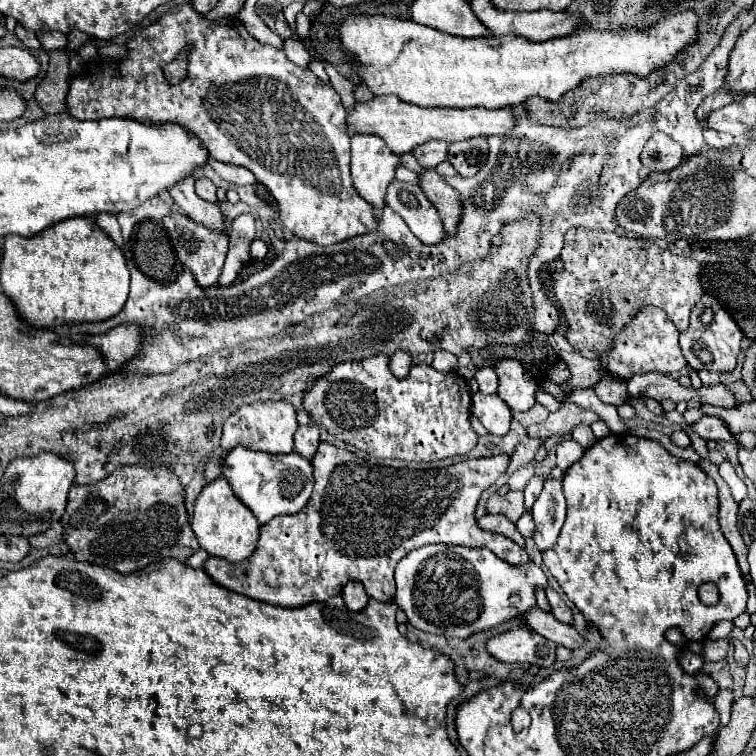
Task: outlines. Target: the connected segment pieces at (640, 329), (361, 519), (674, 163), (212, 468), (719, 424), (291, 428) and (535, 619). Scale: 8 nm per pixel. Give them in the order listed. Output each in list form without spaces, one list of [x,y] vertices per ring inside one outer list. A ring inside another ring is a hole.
[[[641,307],[641,311],[633,315],[633,319],[623,327],[623,331],[613,337],[611,349],[601,353],[599,361],[603,369],[625,381],[633,375],[643,375],[651,371],[669,375],[687,367],[687,361],[679,349],[679,331],[677,327],[673,327],[673,321],[665,315],[665,311],[657,307]]]
[[[321,443],[311,463],[315,471],[315,487],[309,503],[297,515],[279,515],[261,525],[257,547],[249,559],[241,563],[227,563],[225,559],[211,557],[205,563],[205,571],[215,583],[257,601],[281,607],[301,607],[339,595],[349,579],[359,579],[365,585],[369,597],[377,601],[391,601],[395,595],[395,565],[401,557],[421,545],[443,543],[487,547],[499,559],[511,565],[529,561],[529,555],[517,543],[503,535],[483,531],[475,523],[475,507],[479,495],[505,473],[505,467],[509,463],[509,457],[505,455],[471,459],[467,463],[449,467],[449,471],[445,473],[429,473],[427,469],[419,469],[413,463],[405,461],[365,461],[343,447]],[[451,479],[455,479],[457,489],[451,489]]]
[[[655,133],[643,147],[641,163],[649,171],[671,171],[683,163],[681,145],[669,139],[669,135]]]
[[[213,457],[213,459],[207,463],[205,477],[207,477],[207,481],[213,481],[213,479],[221,477],[221,457]]]
[[[701,417],[697,423],[691,425],[691,429],[703,437],[703,439],[711,439],[711,441],[729,441],[733,443],[733,435],[729,435],[729,429],[725,427],[725,423],[717,417]]]
[[[257,401],[253,405],[239,407],[223,425],[221,435],[221,449],[223,455],[227,455],[233,447],[241,445],[251,451],[265,451],[273,455],[291,453],[293,451],[293,433],[297,429],[295,409],[287,401]]]
[[[533,609],[529,613],[525,613],[523,617],[527,621],[527,627],[537,631],[539,635],[543,635],[545,639],[557,643],[557,645],[563,645],[571,651],[575,649],[581,649],[585,639],[571,627],[571,625],[565,625],[561,621],[557,621],[551,613],[545,613],[541,609]]]

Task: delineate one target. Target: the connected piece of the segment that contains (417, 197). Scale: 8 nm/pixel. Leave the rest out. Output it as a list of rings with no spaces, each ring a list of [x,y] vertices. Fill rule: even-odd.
[[[395,179],[389,185],[385,201],[395,213],[403,217],[407,227],[421,243],[437,245],[441,243],[441,239],[445,239],[441,217],[437,215],[437,209],[433,207],[433,203],[429,203],[419,185],[401,183]]]

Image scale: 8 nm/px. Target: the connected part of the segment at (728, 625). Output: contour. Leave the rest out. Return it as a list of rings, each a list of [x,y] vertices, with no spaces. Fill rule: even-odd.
[[[719,621],[713,629],[711,629],[711,633],[709,633],[709,639],[725,639],[729,633],[731,633],[731,629],[733,629],[733,623],[731,621]]]

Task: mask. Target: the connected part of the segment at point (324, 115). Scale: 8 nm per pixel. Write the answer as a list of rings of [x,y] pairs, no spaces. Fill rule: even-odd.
[[[189,3],[165,11],[155,23],[137,31],[127,41],[127,55],[125,59],[121,57],[117,65],[105,61],[85,63],[85,71],[71,79],[67,113],[77,119],[131,117],[143,123],[175,121],[183,125],[207,145],[213,159],[249,169],[277,199],[283,227],[299,239],[309,239],[325,247],[365,231],[377,231],[373,205],[357,195],[351,181],[349,135],[339,93],[311,71],[299,69],[283,51],[259,43],[247,33],[237,17],[211,21],[197,13]],[[185,45],[191,47],[189,73],[179,85],[171,85],[161,67],[171,63]]]

